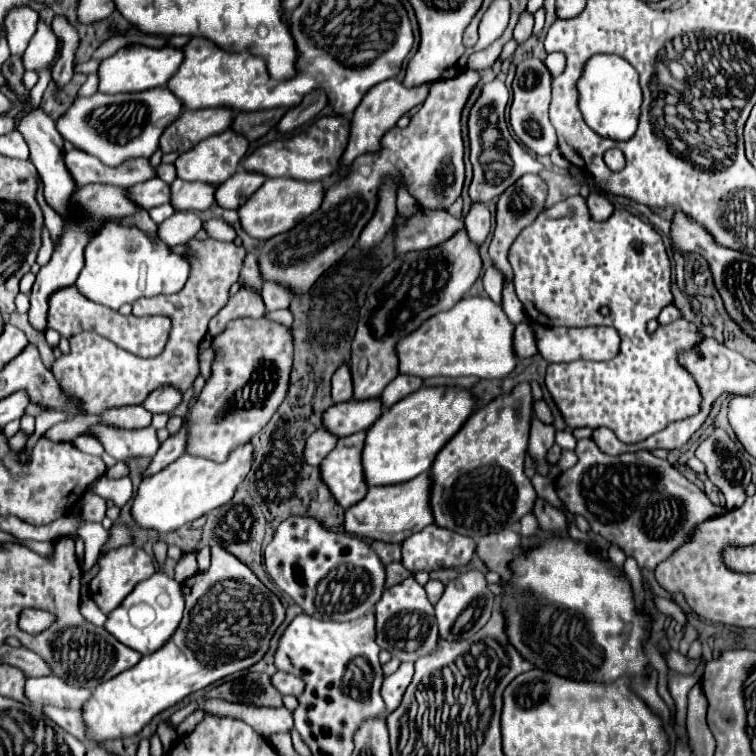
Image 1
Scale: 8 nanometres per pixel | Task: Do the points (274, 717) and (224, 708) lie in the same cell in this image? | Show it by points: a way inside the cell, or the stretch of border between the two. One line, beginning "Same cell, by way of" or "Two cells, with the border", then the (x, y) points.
Same cell, by way of (249, 714)

